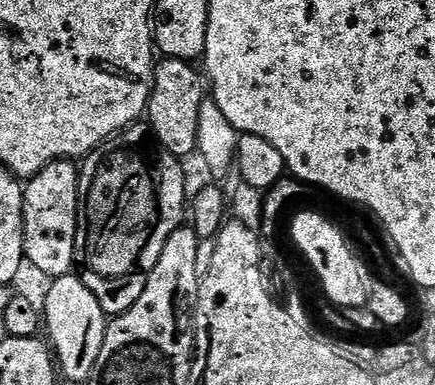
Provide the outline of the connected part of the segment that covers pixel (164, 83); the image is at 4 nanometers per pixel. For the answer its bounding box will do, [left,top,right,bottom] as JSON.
[145,58,205,161]

